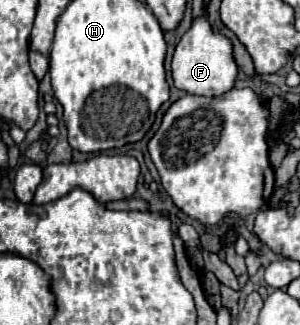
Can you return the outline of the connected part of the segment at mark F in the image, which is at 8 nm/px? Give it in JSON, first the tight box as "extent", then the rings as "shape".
{"extent":[171,16,237,98],"shape":[[[205,16],[195,20],[191,28],[183,34],[179,44],[175,46],[171,60],[171,76],[175,88],[187,94],[207,96],[207,98],[225,94],[227,90],[233,88],[237,78],[237,64],[231,56],[231,42],[221,34],[213,34]]]}

